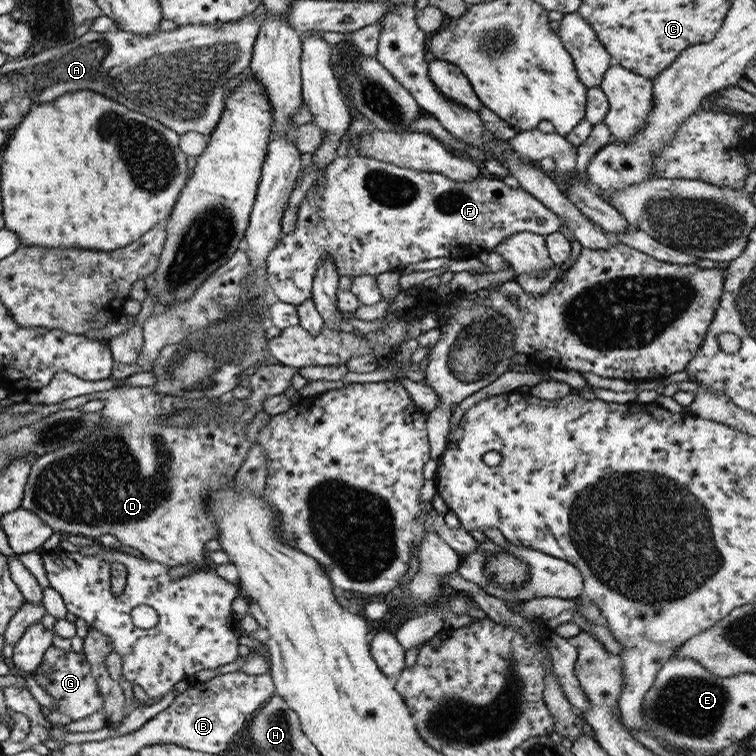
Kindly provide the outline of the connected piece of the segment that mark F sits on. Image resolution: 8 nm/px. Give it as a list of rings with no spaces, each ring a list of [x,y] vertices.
[[[340,152],[340,154],[333,159],[333,162],[328,164],[325,170],[321,170],[317,173],[317,178],[313,182],[313,187],[307,191],[303,201],[301,201],[299,205],[297,221],[293,233],[283,234],[276,244],[276,247],[267,255],[265,262],[266,279],[268,280],[271,290],[273,290],[273,294],[277,296],[279,301],[297,306],[300,302],[307,300],[307,297],[310,297],[313,275],[315,274],[316,268],[319,263],[327,259],[334,262],[338,276],[345,274],[349,276],[350,280],[353,280],[354,276],[359,275],[378,275],[387,271],[400,271],[403,270],[407,264],[413,264],[413,262],[419,262],[419,260],[441,258],[441,256],[460,259],[464,258],[463,256],[479,255],[481,252],[492,252],[495,250],[497,244],[513,233],[527,231],[544,237],[552,232],[557,232],[560,228],[565,226],[565,221],[561,220],[560,216],[551,212],[544,204],[541,204],[536,198],[533,198],[528,192],[525,192],[524,189],[521,187],[511,188],[505,185],[500,178],[488,179],[483,177],[483,175],[479,175],[476,179],[470,181],[454,181],[439,173],[421,172],[419,170],[411,170],[410,168],[399,168],[394,164],[381,162],[380,160],[373,160],[372,158],[365,158],[364,156],[357,156],[352,153]]]

